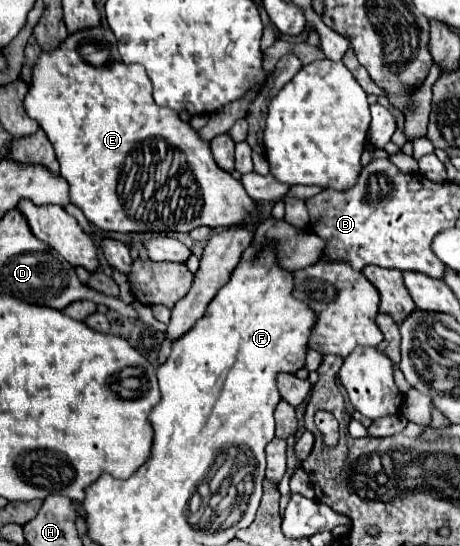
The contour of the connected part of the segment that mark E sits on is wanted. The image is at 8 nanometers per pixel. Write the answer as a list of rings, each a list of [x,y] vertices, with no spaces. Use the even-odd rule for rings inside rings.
[[[86,29],[86,31],[78,31],[74,35],[70,35],[56,51],[52,53],[42,53],[34,73],[32,73],[32,85],[30,91],[26,95],[26,113],[30,119],[38,121],[38,125],[44,129],[44,133],[48,135],[54,151],[56,151],[56,159],[60,163],[60,177],[66,179],[66,183],[70,185],[70,203],[76,205],[78,209],[82,209],[82,213],[86,215],[86,219],[102,229],[102,231],[114,231],[114,233],[166,233],[166,231],[180,231],[180,233],[190,233],[194,227],[210,227],[210,229],[230,229],[230,227],[238,227],[242,223],[246,223],[250,217],[256,217],[256,203],[246,195],[244,187],[240,181],[236,181],[230,173],[222,171],[220,167],[216,167],[214,159],[212,159],[212,151],[210,151],[210,141],[200,139],[200,135],[188,125],[184,123],[176,111],[172,109],[164,109],[158,107],[152,99],[152,87],[150,87],[150,79],[144,71],[142,65],[126,65],[120,61],[118,49],[116,49],[116,37],[110,29]],[[152,141],[164,141],[168,155],[160,161],[156,159],[156,151],[152,157]]]

